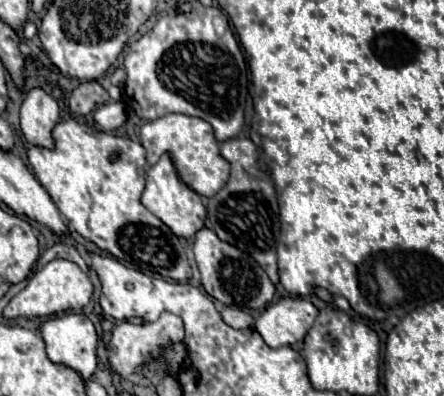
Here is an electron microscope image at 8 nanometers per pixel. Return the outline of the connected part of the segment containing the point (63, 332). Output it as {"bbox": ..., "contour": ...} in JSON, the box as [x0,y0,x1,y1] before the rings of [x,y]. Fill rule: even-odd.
{"bbox":[42,315,98,379],"contour":[[[66,315],[46,321],[42,327],[42,339],[52,361],[76,369],[84,379],[92,377],[98,363],[98,335],[86,315]]]}

